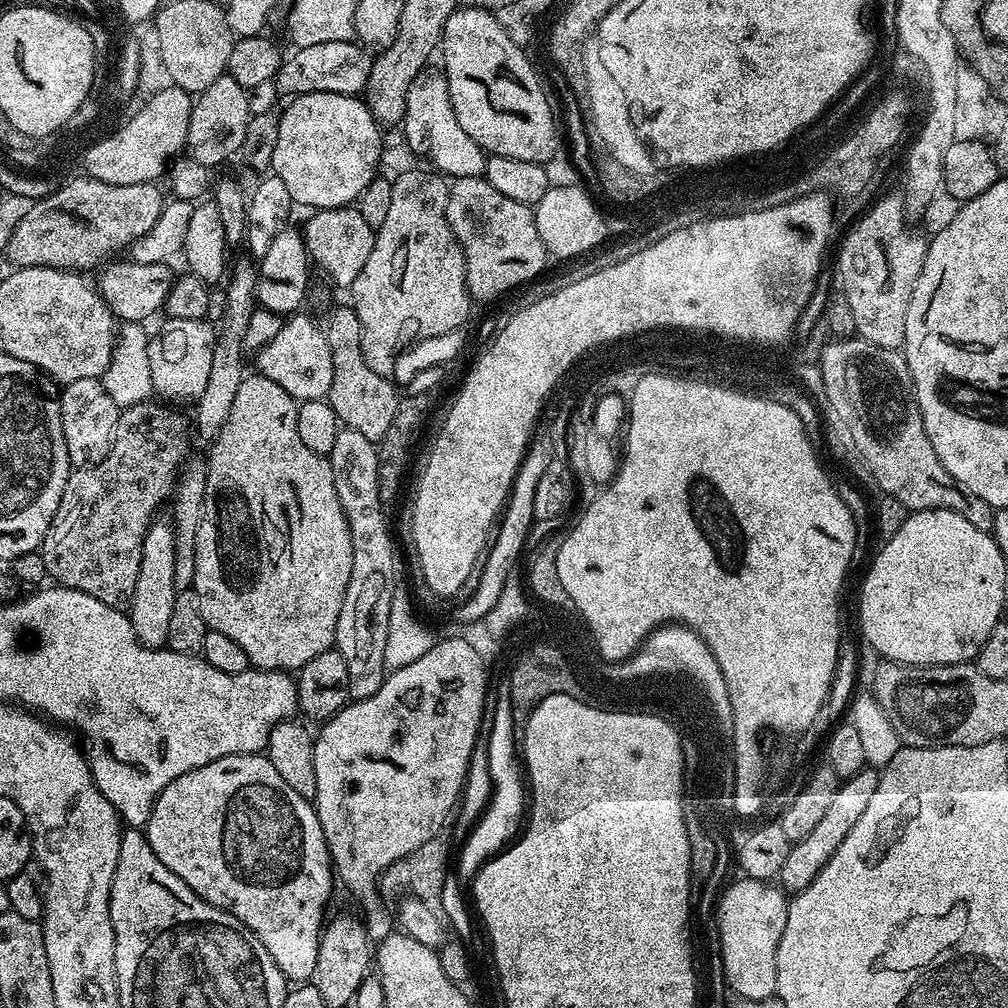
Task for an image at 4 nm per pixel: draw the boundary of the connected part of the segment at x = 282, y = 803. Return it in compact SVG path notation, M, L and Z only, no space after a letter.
M267 755L218 758L218 762L206 762L206 766L174 778L152 804L146 835L162 866L174 870L207 904L229 912L249 928L266 946L285 978L308 982L315 977L320 933L326 924L324 907L332 896L332 857L328 855L315 807L286 786Z

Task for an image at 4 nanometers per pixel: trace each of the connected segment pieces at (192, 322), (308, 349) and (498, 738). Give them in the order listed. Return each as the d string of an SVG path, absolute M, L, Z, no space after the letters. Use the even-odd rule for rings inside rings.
M165 319L162 328L151 335L148 346L150 360L150 375L152 377L153 393L167 403L181 406L189 402L195 403L206 390L207 379L210 378L210 367L213 361L213 348L216 345L216 330L208 324L207 319Z
M292 314L281 323L278 334L270 338L266 347L255 353L256 360L255 371L259 375L270 378L270 382L278 382L286 394L290 394L297 402L306 400L323 400L327 397L330 390L330 382L334 382L334 358L330 358L330 346L328 338L323 327L320 328L305 314Z
M500 690L496 696L496 709L491 709L492 733L488 736L488 772L492 775L492 801L484 812L484 817L476 824L476 829L468 836L464 844L464 853L460 856L460 868L469 874L475 873L485 860L493 854L501 851L521 831L522 821L526 816L526 776L522 771L522 760L518 755L518 732L514 728L514 710L510 702L510 694L506 690Z

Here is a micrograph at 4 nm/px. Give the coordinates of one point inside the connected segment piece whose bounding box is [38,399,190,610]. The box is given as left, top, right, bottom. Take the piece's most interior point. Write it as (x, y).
(94, 545)

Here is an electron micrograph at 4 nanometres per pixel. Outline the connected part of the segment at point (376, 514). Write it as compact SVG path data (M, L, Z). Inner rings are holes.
M341 427L329 460L334 477L334 490L337 491L343 513L347 516L351 548L354 550L350 582L347 583L338 626L335 627L335 647L340 650L381 650L386 644L390 606L398 583L394 544L384 514L386 510L380 498L379 449L375 441L363 437L358 431Z

